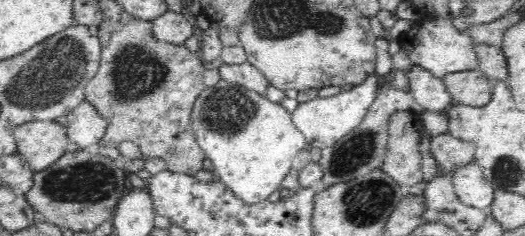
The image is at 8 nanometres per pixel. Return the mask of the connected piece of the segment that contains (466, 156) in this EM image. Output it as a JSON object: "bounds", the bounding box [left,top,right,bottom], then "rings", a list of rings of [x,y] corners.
{"bounds":[429,130,474,174],"rings":[[[448,130],[429,137],[429,152],[431,152],[431,156],[435,158],[440,173],[451,174],[453,171],[457,170],[457,168],[461,168],[474,160],[473,143],[465,142],[453,136]]]}

